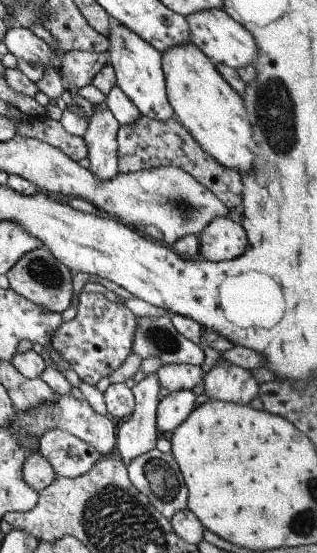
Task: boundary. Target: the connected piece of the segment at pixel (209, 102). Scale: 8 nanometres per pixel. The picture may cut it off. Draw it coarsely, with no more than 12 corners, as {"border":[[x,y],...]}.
{"border":[[193,42],[162,51],[174,115],[221,165],[259,157],[243,98]]}

